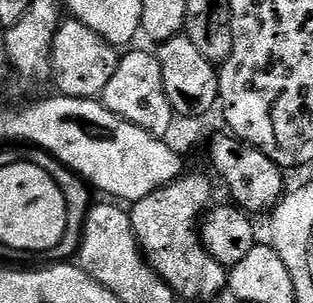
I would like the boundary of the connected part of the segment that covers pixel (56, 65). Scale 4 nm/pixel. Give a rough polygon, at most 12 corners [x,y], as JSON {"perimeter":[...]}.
{"perimeter":[[61,20],[50,77],[65,97],[96,99],[120,59],[80,21]]}

